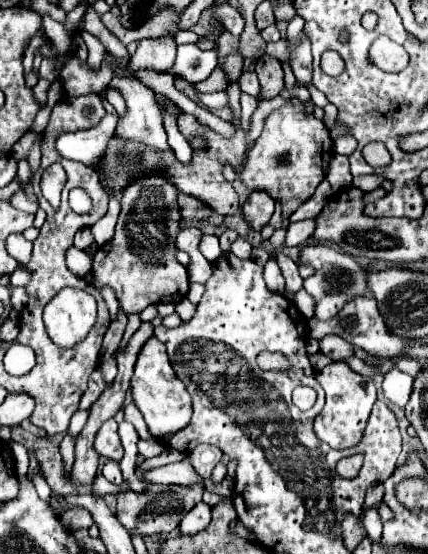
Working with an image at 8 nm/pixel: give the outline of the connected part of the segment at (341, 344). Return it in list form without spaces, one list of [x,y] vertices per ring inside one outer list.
[[[337,338],[337,342],[333,342],[333,356],[329,356],[329,358],[343,360],[343,358],[349,358],[351,354],[353,354],[353,346],[347,340]]]

